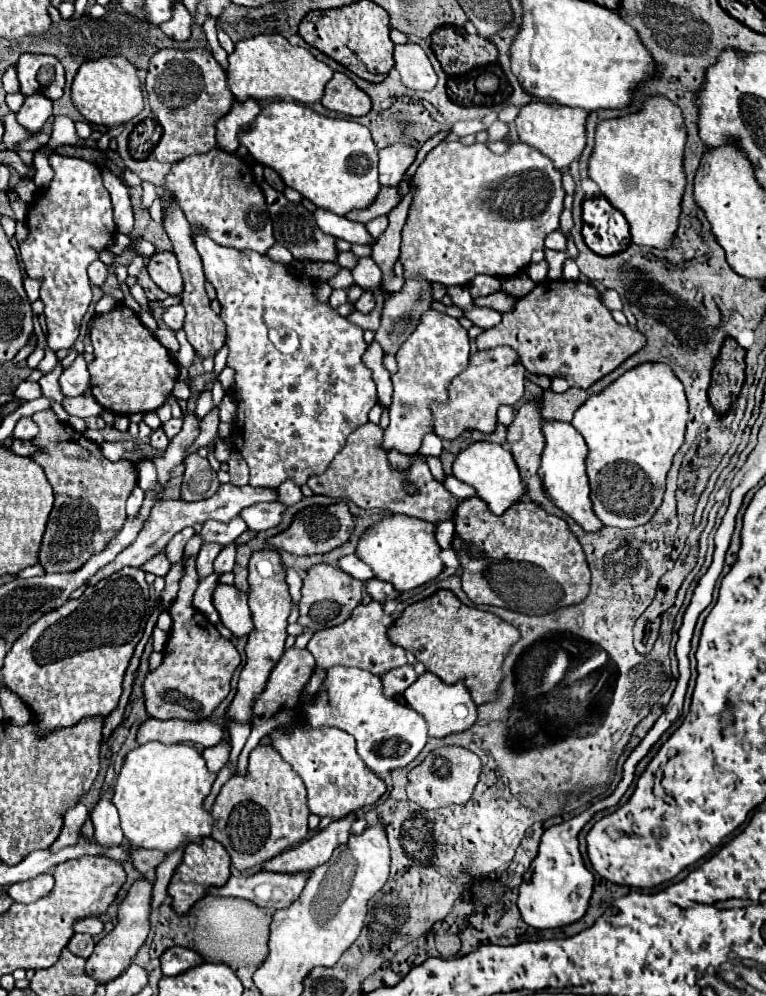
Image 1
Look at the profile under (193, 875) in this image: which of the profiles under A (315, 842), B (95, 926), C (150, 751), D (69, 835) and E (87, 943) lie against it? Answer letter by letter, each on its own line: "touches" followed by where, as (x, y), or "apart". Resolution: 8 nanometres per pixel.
A: apart
B: apart
C: touches (198, 841)
D: apart
E: apart

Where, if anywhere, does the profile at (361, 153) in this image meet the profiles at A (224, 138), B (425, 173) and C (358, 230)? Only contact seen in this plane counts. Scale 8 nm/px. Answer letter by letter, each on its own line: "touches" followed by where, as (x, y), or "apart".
A: touches (248, 127)
B: apart
C: touches (331, 211)

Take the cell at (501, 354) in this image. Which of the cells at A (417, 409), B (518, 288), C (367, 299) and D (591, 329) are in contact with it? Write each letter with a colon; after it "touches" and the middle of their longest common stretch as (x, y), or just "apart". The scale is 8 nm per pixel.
A: touches (447, 394)
B: apart
C: apart
D: touches (514, 350)

